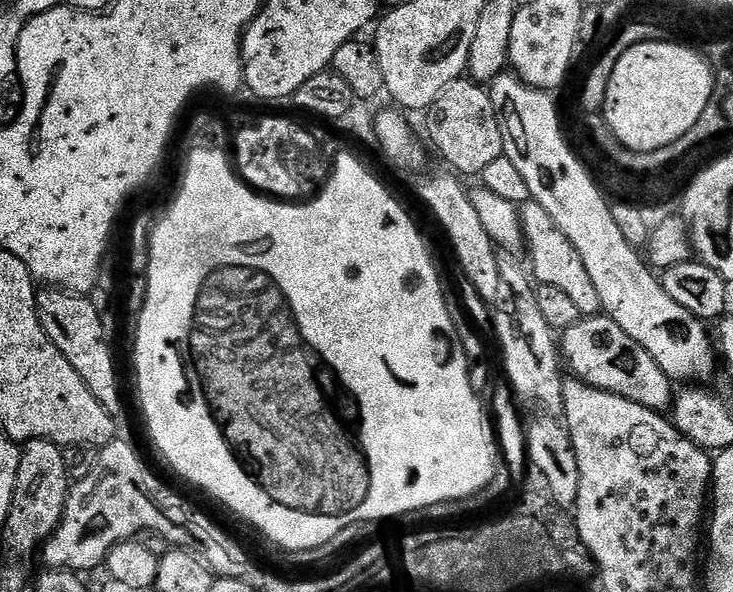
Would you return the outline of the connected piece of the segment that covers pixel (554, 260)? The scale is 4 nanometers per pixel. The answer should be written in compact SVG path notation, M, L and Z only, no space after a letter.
M531 199L527 204L519 205L519 210L520 227L524 230L523 247L526 252L528 248L526 264L533 281L537 285L545 284L562 290L577 304L581 317L601 315L598 289L595 288L594 281L586 271L582 258L578 258L578 250L574 250L570 238L566 238L566 234L558 230L554 218L550 218L550 214L546 214L546 210L542 210L542 206L538 206L536 200Z

